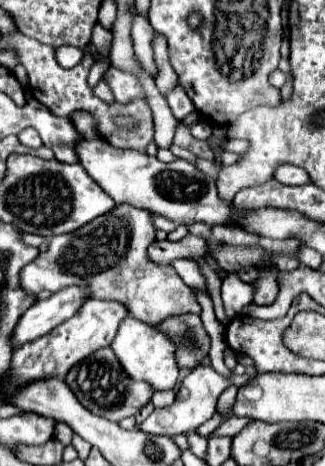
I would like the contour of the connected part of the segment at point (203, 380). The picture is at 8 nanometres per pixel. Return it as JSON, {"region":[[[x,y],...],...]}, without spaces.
{"region":[[[196,366],[196,370],[192,370],[184,376],[174,404],[166,406],[166,408],[156,408],[140,424],[140,430],[148,432],[148,434],[164,434],[164,436],[186,434],[186,432],[196,430],[200,424],[204,424],[206,420],[212,418],[212,410],[216,412],[216,400],[230,386],[230,382],[232,382],[230,378],[220,376],[212,366]]]}

